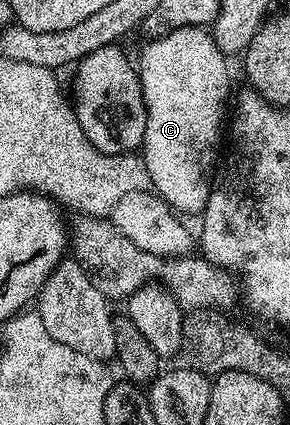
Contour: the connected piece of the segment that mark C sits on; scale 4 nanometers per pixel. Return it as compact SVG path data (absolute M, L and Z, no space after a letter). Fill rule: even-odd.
M188 25L187 27L179 27L178 29L172 29L170 33L165 33L161 37L154 37L152 39L146 40L146 45L141 49L141 65L139 61L139 72L141 75L141 90L143 91L143 100L145 101L145 110L147 111L147 127L145 128L145 143L143 146L143 160L145 166L147 167L147 171L149 172L149 183L152 189L152 192L156 193L157 196L162 197L162 199L169 204L169 208L176 211L178 214L186 215L185 213L194 213L194 215L200 215L205 211L205 204L207 203L207 199L209 198L209 191L211 188L211 182L215 177L215 169L213 173L213 164L218 164L219 161L219 153L217 157L217 144L222 144L223 141L223 125L221 129L221 120L225 117L225 100L229 97L229 65L227 62L226 54L221 53L219 51L219 47L213 42L212 32L208 28L202 27L200 25Z

